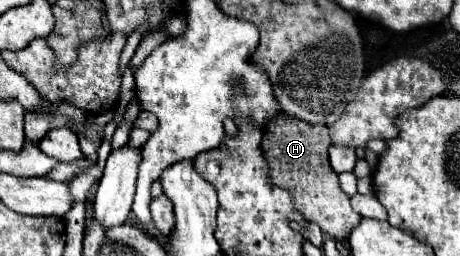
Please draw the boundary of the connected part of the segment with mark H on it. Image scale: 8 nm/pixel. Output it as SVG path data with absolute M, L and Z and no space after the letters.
M277 116L263 128L263 152L271 168L273 184L293 192L297 210L309 220L319 224L321 230L331 234L337 240L347 240L351 230L359 224L361 214L351 208L351 198L341 190L339 176L331 170L327 160L327 148L331 146L331 138L327 126L315 124L309 126L301 120L293 120L291 116Z

